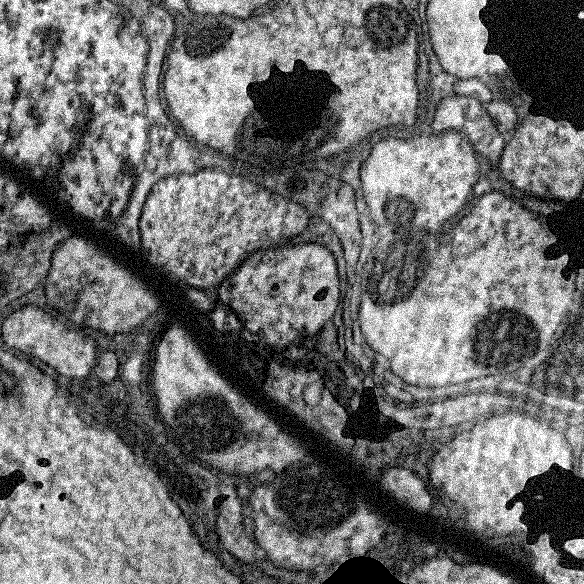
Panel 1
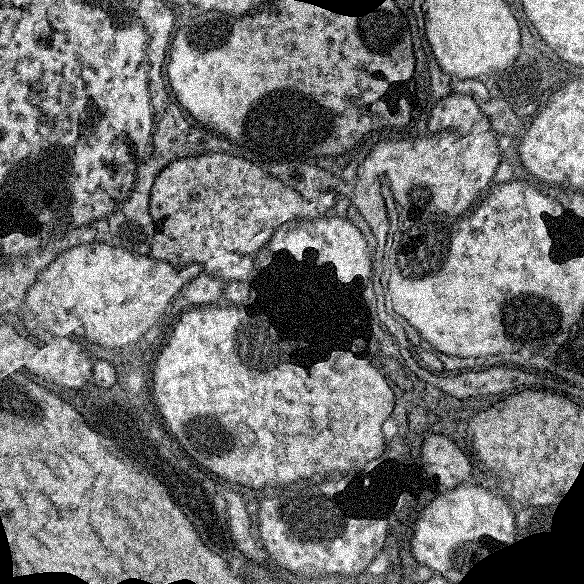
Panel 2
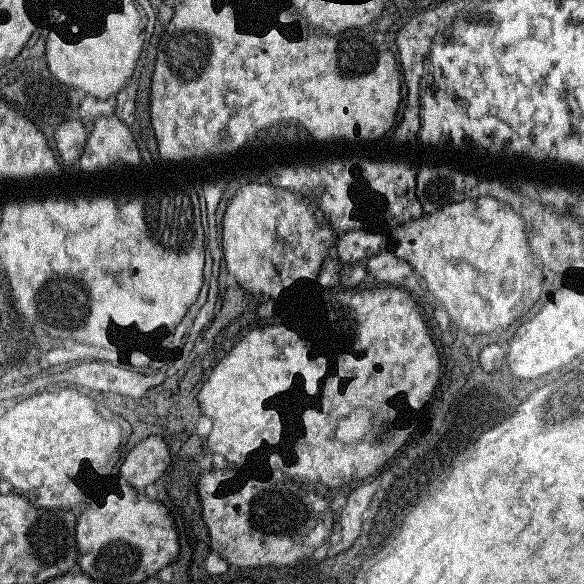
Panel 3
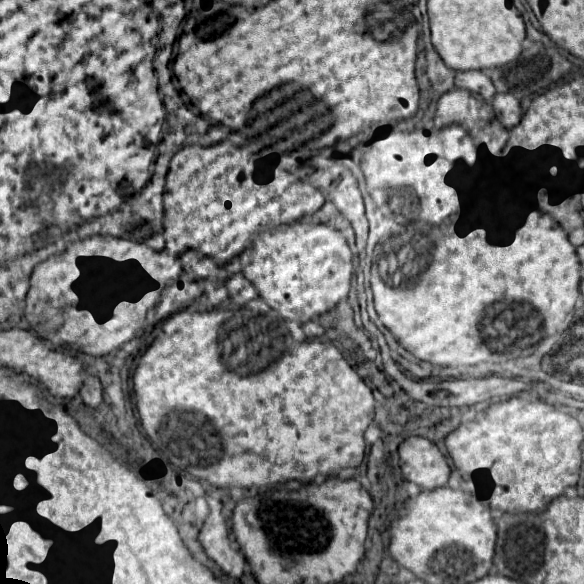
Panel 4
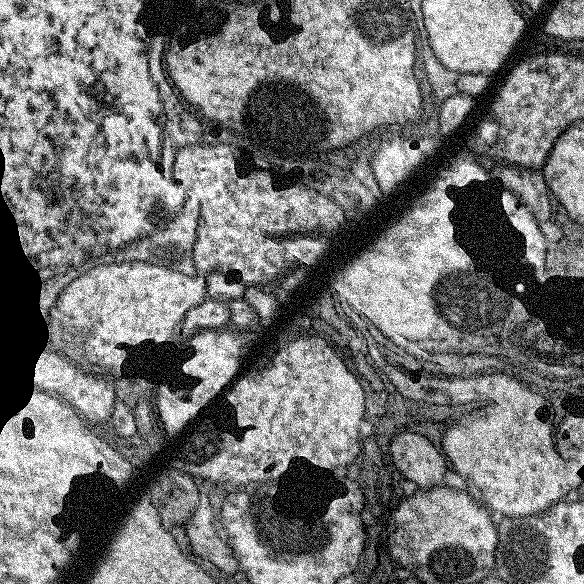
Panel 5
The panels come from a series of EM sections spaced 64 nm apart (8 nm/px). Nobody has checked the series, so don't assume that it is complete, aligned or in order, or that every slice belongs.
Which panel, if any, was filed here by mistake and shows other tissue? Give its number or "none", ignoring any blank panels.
none

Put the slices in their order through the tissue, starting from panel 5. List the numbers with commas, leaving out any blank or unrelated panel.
5, 4, 1, 2, 3

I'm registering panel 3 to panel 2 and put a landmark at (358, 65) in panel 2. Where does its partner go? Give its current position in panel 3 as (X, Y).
(213, 92)

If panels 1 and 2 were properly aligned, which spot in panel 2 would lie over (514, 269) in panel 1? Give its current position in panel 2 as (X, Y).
(532, 254)

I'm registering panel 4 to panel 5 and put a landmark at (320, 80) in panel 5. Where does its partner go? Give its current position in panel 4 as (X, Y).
(321, 81)

